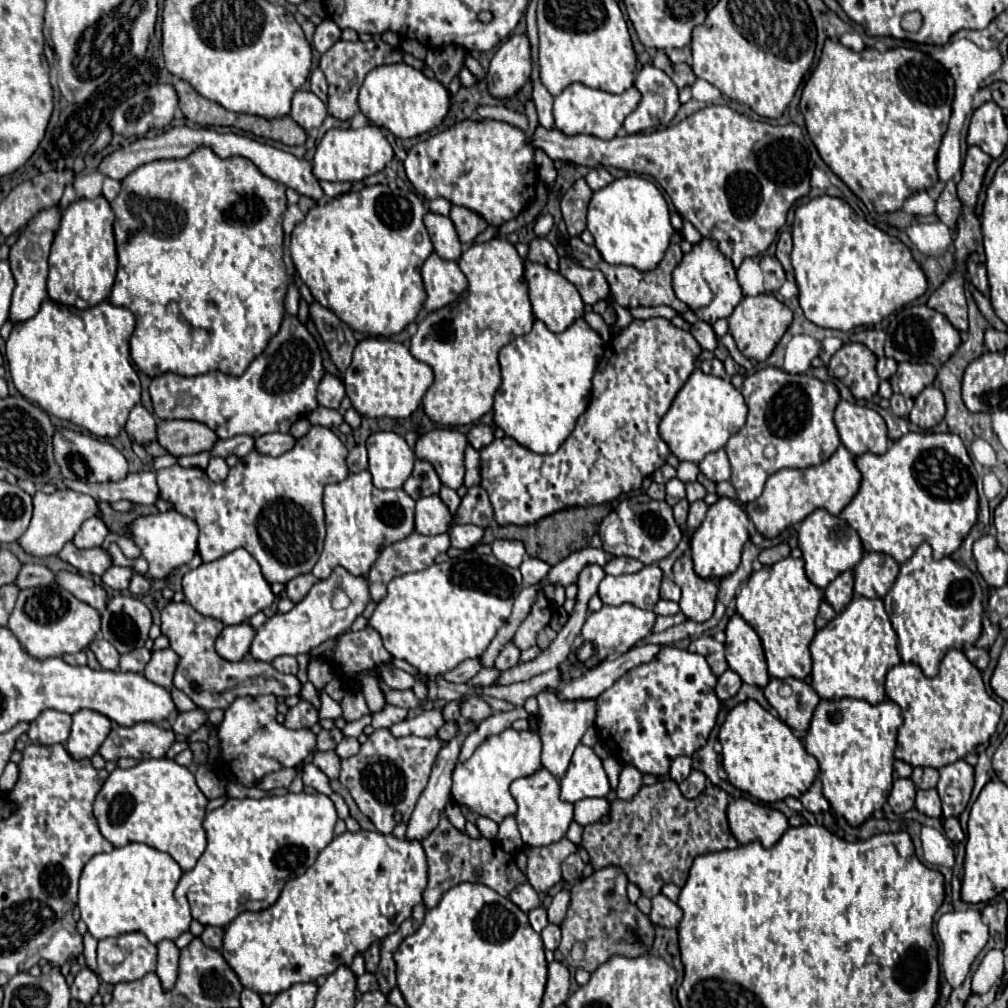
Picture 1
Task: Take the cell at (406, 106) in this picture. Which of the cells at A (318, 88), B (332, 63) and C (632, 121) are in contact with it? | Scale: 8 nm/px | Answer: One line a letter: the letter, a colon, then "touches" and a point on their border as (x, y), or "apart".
A: apart
B: touches (366, 74)
C: apart

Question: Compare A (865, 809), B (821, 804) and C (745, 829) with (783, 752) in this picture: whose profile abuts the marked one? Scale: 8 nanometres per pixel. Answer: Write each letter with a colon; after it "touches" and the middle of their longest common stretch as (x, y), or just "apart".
A: touches (811, 755)
B: touches (809, 787)
C: touches (765, 803)

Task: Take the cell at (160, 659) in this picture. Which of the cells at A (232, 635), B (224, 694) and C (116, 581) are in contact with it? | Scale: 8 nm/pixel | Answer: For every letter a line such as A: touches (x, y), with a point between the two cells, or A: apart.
A: apart
B: touches (176, 664)
C: apart

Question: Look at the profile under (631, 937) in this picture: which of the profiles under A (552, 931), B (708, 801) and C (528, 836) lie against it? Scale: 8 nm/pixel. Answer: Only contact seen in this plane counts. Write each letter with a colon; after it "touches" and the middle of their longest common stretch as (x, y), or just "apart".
A: touches (561, 936)
B: touches (616, 865)
C: apart

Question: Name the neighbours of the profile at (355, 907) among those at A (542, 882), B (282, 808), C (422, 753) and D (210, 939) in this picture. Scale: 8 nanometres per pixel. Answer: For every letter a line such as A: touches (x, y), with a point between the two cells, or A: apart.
A: apart
B: touches (284, 885)
C: touches (384, 833)
D: touches (222, 939)

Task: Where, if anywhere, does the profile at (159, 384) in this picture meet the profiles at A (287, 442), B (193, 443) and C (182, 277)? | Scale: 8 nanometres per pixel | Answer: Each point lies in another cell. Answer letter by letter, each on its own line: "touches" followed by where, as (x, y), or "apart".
A: touches (272, 431)
B: touches (194, 421)
C: touches (223, 371)

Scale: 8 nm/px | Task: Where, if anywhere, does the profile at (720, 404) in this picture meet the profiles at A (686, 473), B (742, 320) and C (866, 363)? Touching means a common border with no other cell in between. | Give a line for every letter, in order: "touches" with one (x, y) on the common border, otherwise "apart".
A: touches (690, 461)
B: apart
C: apart

